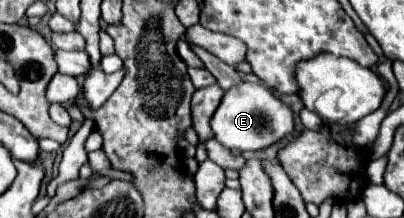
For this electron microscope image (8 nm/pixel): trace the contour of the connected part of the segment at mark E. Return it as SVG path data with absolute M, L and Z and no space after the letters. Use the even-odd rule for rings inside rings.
M242 81L224 93L224 97L210 121L210 127L214 131L214 139L218 143L222 143L224 147L238 149L238 151L258 151L258 149L266 149L266 147L282 141L286 135L290 135L296 127L294 121L296 121L294 111L286 103L282 103L272 93L272 89L268 89L266 85L260 85L260 83Z

